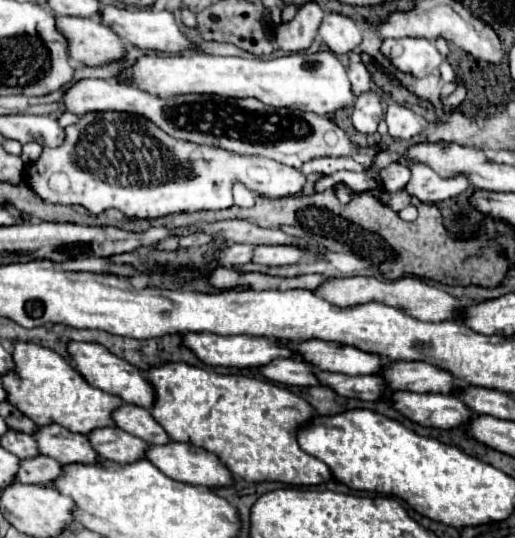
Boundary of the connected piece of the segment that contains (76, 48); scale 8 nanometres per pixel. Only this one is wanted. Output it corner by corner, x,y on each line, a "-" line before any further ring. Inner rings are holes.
60,16
58,30
68,40
70,58
80,66
106,66
126,56
126,46
106,24
94,18

